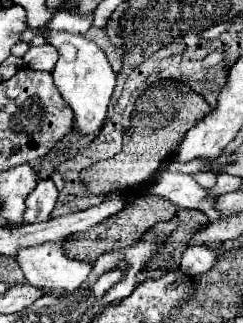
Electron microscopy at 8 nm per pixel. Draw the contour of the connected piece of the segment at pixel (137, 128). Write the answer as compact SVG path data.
M175 79L149 81L137 93L139 97L131 111L131 123L125 131L121 153L117 153L117 157L91 165L81 173L81 183L91 195L121 193L141 183L147 183L161 169L169 153L173 153L183 133L189 131L201 117L205 117L211 111L209 103L199 93Z

